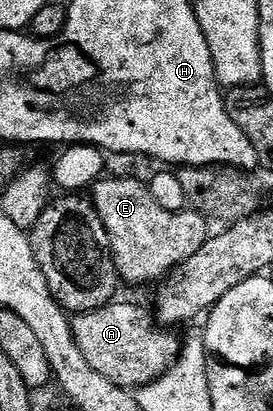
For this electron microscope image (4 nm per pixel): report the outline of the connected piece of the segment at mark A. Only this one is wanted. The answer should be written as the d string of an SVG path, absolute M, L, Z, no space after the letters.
M116 300L108 306L75 314L71 318L71 331L93 372L101 372L105 380L113 380L122 390L134 391L149 385L179 358L180 335L158 325L152 311L135 302Z

